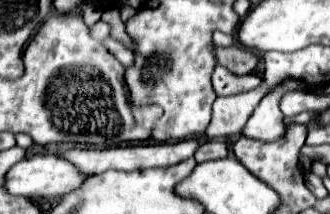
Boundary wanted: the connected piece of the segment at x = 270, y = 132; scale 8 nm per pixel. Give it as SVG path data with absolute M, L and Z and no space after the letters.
M290 80L290 82L276 86L270 94L266 94L264 100L258 104L258 108L252 112L252 116L248 118L246 126L242 128L242 134L246 138L264 140L264 142L278 140L286 128L284 126L284 114L280 110L280 100L284 94L294 92L294 90L306 90L306 86Z

